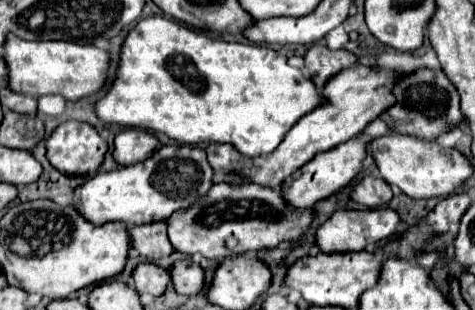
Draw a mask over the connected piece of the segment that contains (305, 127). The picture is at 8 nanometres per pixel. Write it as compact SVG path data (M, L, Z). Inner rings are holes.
M360 63L346 71L340 71L338 75L334 75L334 79L330 79L330 83L326 83L322 91L324 103L310 111L306 117L298 119L296 125L286 133L278 149L270 155L260 155L252 159L236 151L236 147L230 143L208 145L206 153L210 159L210 167L214 171L214 183L256 183L262 187L280 187L286 175L292 175L296 169L306 165L316 153L334 149L336 145L360 135L372 119L376 119L382 111L394 105L394 79L398 79L396 71L382 71L374 67L364 67Z

